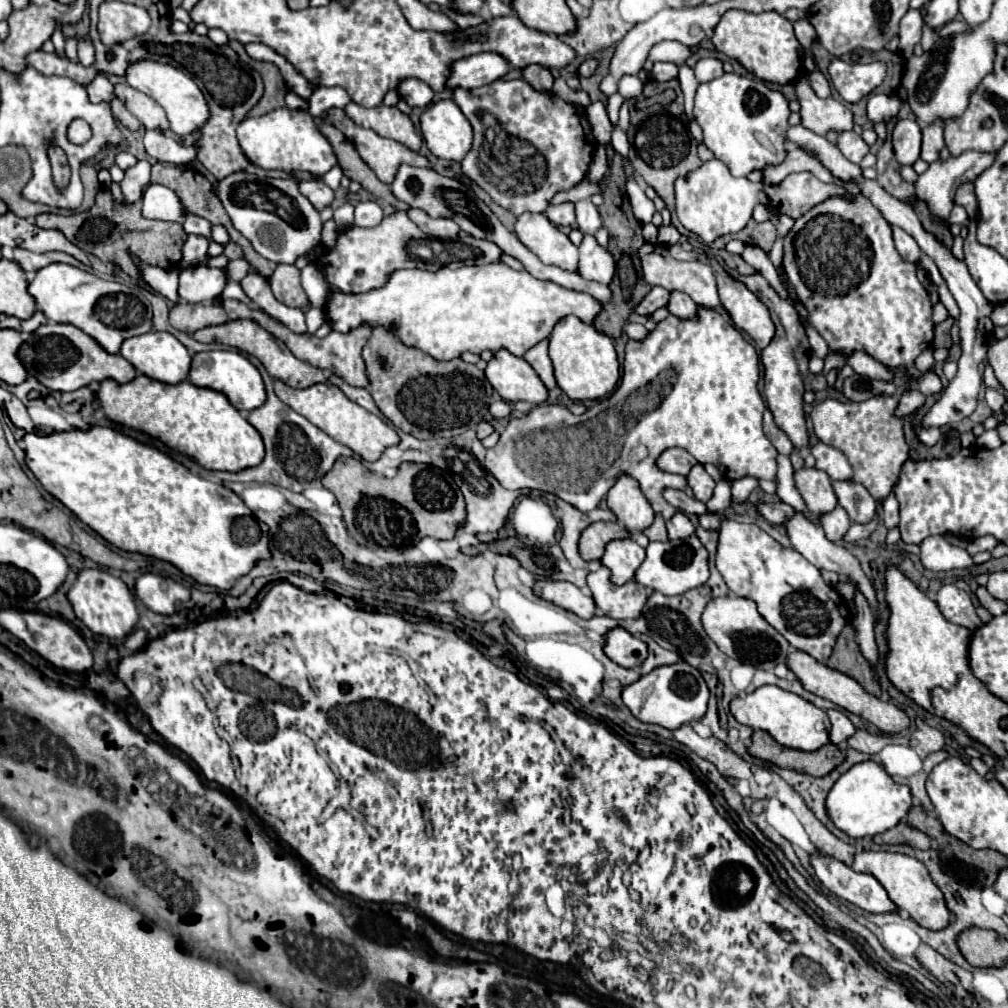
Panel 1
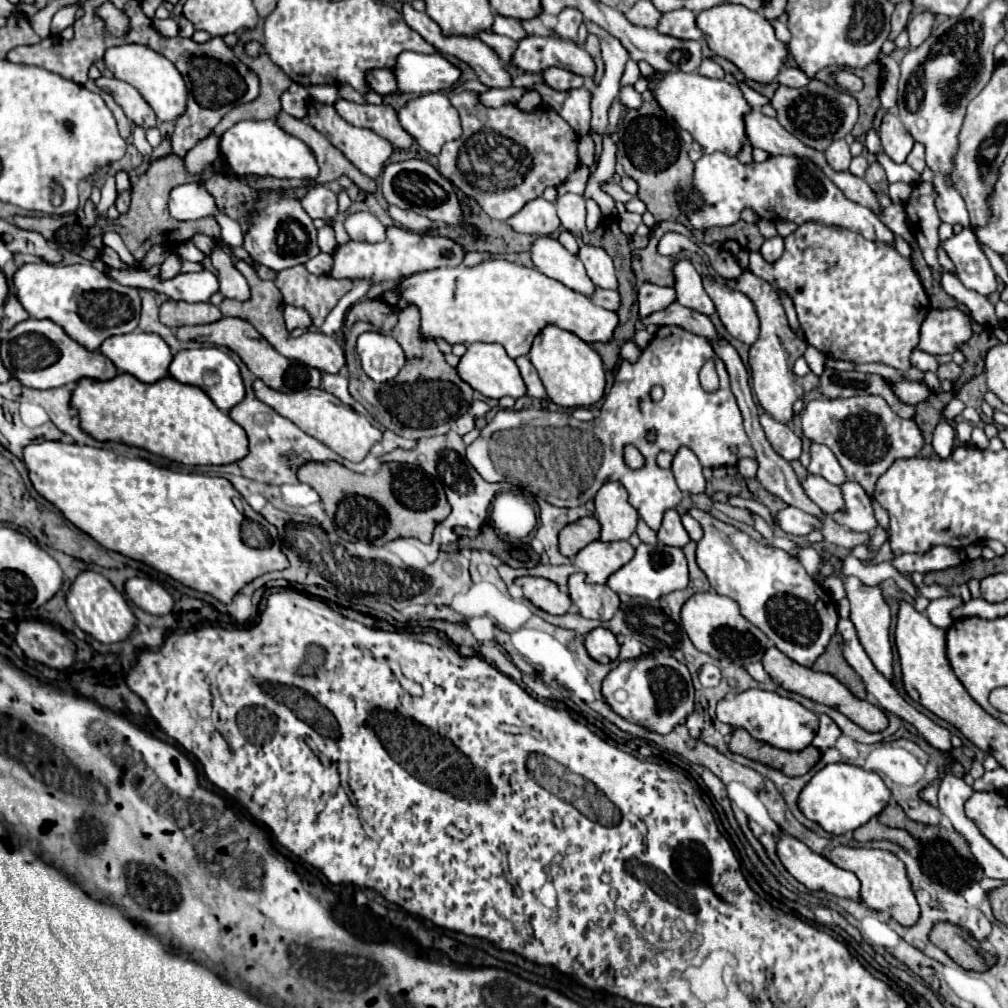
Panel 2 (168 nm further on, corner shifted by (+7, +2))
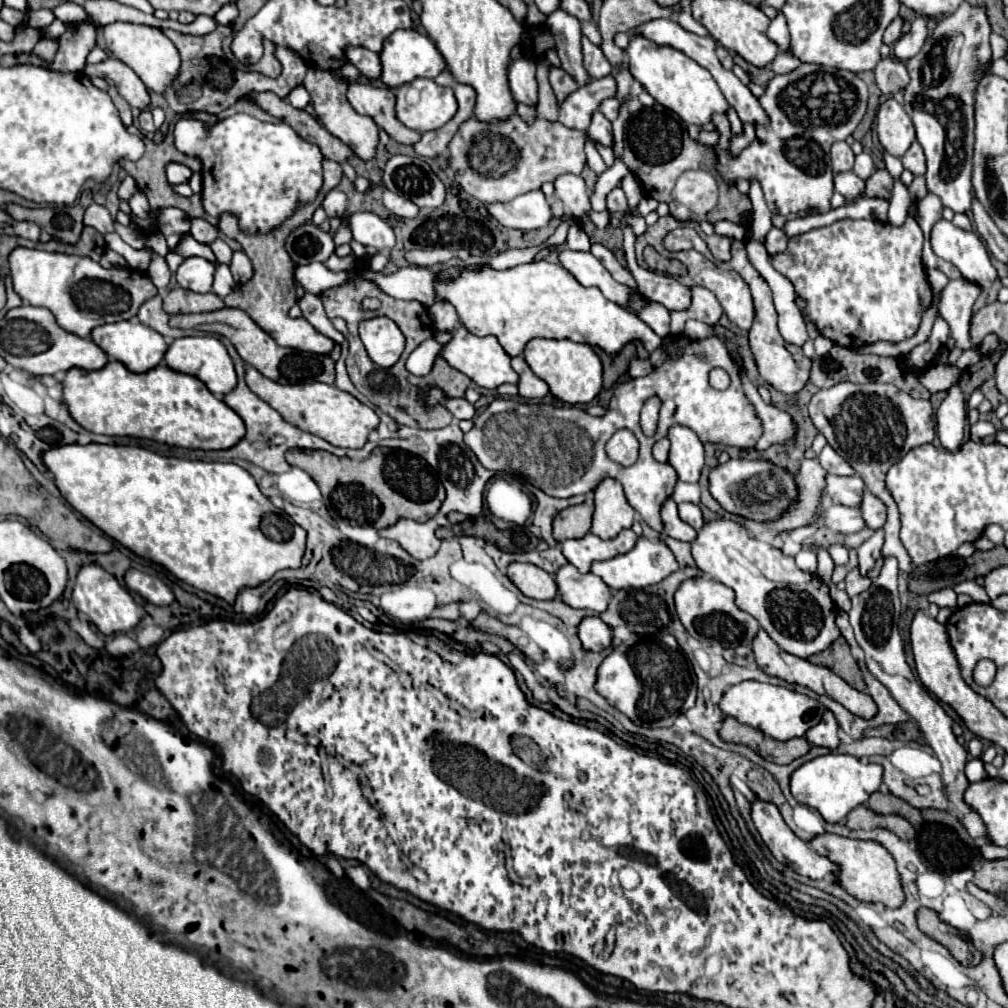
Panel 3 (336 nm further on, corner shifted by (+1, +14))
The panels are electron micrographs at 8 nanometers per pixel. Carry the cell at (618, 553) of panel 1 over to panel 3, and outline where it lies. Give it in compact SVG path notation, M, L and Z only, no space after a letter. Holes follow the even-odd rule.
M622 530L612 540L602 540L596 534L586 534L580 540L564 540L562 552L570 564L574 564L580 572L590 572L592 562L610 560L620 554L626 554L634 548L638 536L632 530Z

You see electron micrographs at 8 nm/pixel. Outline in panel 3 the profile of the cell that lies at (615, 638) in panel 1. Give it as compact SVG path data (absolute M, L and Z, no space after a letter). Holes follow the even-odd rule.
M584 618L578 626L578 638L582 640L584 650L602 652L612 644L612 630L600 618Z

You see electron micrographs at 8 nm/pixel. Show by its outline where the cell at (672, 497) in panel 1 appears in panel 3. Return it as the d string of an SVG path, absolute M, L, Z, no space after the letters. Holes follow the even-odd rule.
M726 518L706 522L704 528L698 532L696 540L692 542L692 556L704 574L708 574L716 582L730 586L736 592L738 608L752 614L782 650L798 658L810 658L812 654L826 650L840 636L840 630L834 622L838 608L830 598L828 586L816 574L800 570L794 558L784 556L780 548L774 548L772 544L760 542L754 536L750 536L750 532L742 524Z

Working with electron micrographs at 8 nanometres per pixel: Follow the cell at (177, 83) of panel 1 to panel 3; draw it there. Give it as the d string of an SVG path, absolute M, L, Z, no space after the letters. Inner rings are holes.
M114 22L104 26L104 38L106 38L106 48L112 52L112 56L122 60L126 66L130 66L146 84L146 88L160 96L166 94L166 90L174 84L176 76L180 74L178 48L158 28L128 24L128 22Z

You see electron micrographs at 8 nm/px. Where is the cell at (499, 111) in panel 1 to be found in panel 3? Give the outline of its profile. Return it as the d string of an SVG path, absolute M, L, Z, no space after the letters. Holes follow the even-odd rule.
M514 112L512 116L492 124L480 122L472 116L460 124L458 132L450 140L448 160L458 184L470 196L484 204L496 204L508 202L530 190L540 190L544 182L554 182L560 174L580 174L586 166L584 142L584 132L568 128L558 120L550 122L536 118L532 124L526 124Z

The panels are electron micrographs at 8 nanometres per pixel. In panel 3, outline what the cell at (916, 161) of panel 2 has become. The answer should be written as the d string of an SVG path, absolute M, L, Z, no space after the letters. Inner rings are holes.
M914 142L900 160L902 160L904 168L908 168L914 176L926 174L926 156L924 156L924 150L918 142Z

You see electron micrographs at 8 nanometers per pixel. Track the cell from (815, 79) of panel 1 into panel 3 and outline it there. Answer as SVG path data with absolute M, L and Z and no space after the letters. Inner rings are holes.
M778 54L776 58L774 58L774 62L770 64L770 68L776 72L776 74L790 74L792 70L796 70L798 66L800 66L802 62L794 56L794 54Z

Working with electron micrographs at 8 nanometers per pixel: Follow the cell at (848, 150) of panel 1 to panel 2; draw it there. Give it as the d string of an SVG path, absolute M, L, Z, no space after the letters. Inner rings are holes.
M836 140L830 144L830 148L826 150L826 160L828 160L828 166L836 172L840 170L848 170L850 166L850 150L848 150L848 144L844 140Z

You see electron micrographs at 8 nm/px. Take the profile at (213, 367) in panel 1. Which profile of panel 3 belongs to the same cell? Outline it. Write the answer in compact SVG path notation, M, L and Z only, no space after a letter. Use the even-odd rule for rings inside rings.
M216 336L178 338L178 340L174 340L170 344L164 360L166 360L168 368L200 378L214 396L220 396L220 394L226 396L226 394L230 394L236 388L236 370L234 370L232 358L230 358L226 346Z

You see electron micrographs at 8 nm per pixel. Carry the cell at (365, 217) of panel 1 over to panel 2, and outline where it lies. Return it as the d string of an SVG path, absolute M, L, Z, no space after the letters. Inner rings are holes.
M356 212L350 214L344 222L346 232L352 240L356 242L380 242L384 240L384 226L380 224L380 220L376 216L372 216L370 212Z

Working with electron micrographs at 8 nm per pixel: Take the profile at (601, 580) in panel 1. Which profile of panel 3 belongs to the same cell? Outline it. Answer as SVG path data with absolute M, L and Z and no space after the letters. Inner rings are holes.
M566 564L558 570L556 584L562 602L572 608L590 608L604 612L612 600L612 592L602 578L592 572L582 574L572 564Z

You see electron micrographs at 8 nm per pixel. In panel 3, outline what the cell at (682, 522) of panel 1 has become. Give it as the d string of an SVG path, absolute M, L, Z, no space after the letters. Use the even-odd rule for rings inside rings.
M672 498L666 500L666 504L662 506L662 524L664 524L664 534L668 534L670 538L684 542L694 542L696 538L696 530L680 518L678 504Z

